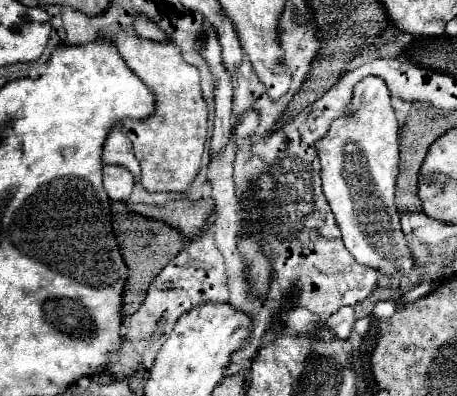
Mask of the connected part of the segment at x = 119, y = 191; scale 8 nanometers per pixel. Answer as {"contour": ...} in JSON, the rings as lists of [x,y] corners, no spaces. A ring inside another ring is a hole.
{"contour":[[[111,165],[103,167],[103,187],[105,187],[109,199],[113,199],[113,201],[127,201],[133,185],[135,183],[133,183],[131,173],[127,169],[111,167]]]}

